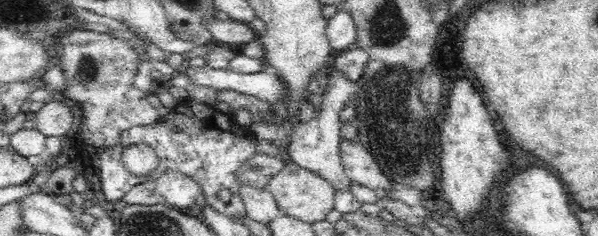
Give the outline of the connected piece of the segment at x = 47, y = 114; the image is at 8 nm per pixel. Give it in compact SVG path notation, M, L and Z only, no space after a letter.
M56 96L46 103L38 113L32 117L36 122L36 130L46 137L60 137L66 135L74 123L73 104L68 105L67 100Z

